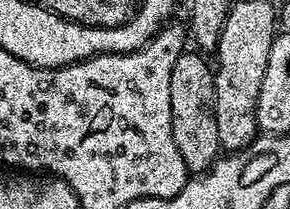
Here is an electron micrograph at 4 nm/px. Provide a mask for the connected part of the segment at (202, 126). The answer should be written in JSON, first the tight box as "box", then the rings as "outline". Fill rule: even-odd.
{"box":[170,50,219,174],"outline":[[[183,50],[172,66],[170,79],[170,113],[172,114],[172,138],[187,173],[201,174],[219,159],[216,134],[216,110],[214,109],[214,68],[206,65],[201,51]]]}

